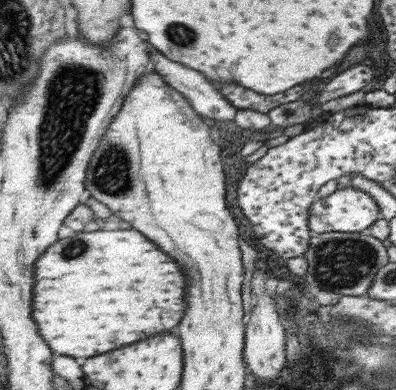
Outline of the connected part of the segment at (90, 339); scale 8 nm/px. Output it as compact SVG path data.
M97 230L63 238L35 263L35 276L35 322L53 352L63 356L93 358L159 332L171 332L187 310L187 284L181 266L137 230Z

